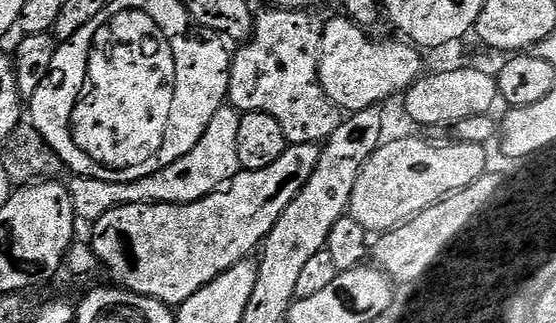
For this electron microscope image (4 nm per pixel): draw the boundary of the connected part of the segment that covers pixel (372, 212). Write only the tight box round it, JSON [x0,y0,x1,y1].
[349,139,488,233]

